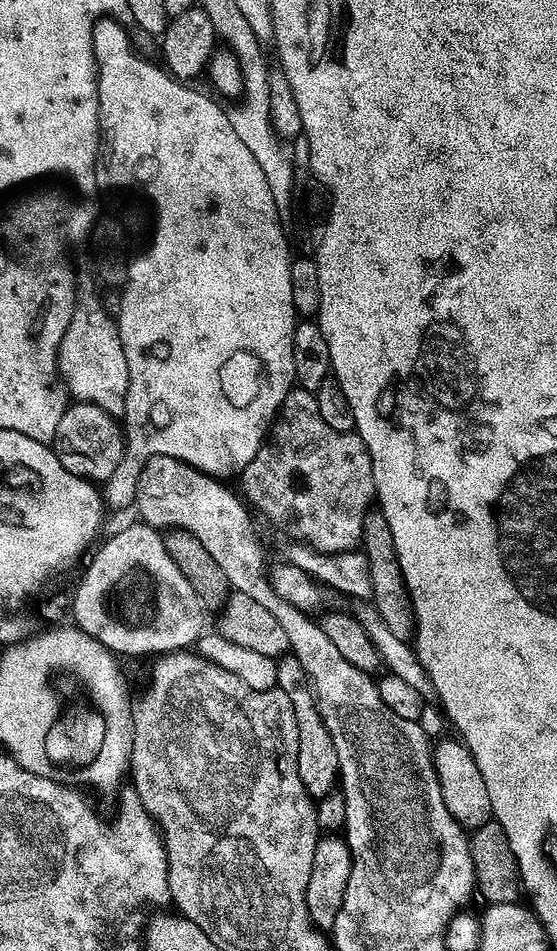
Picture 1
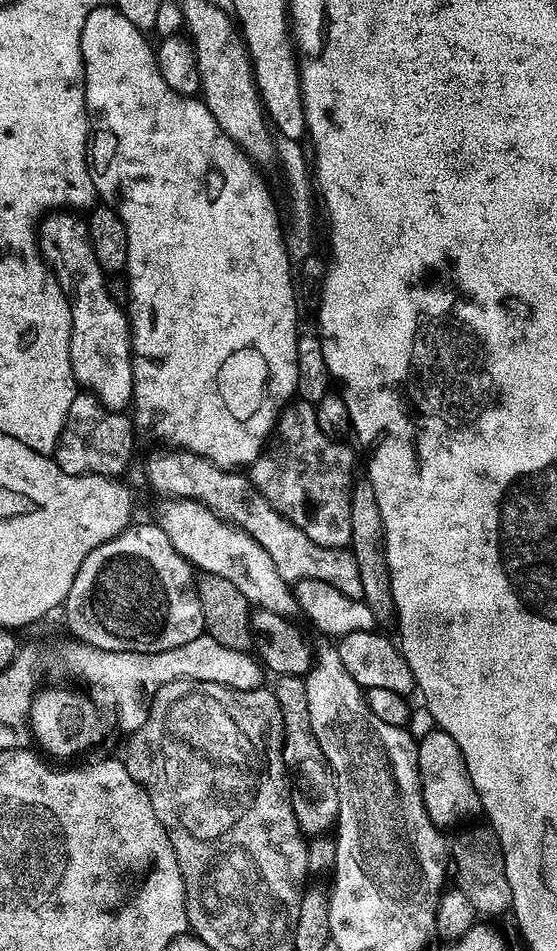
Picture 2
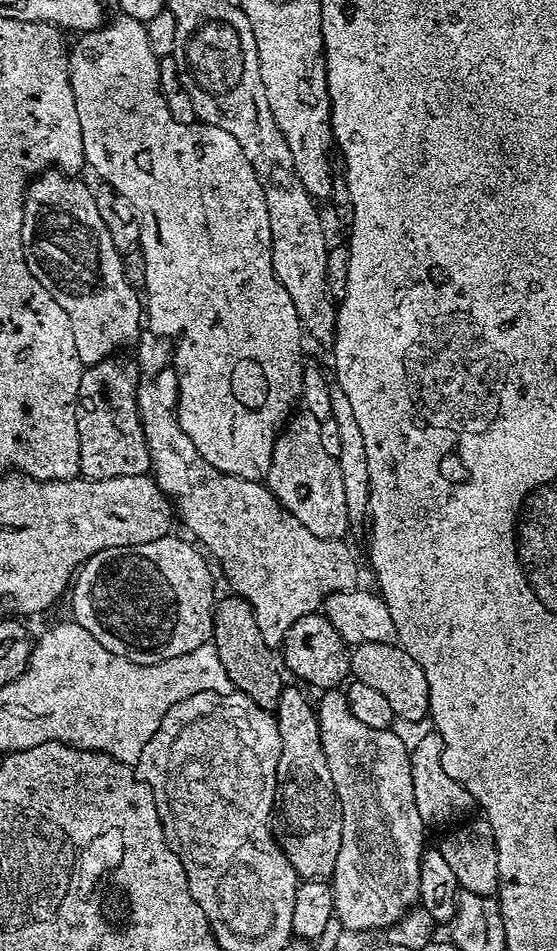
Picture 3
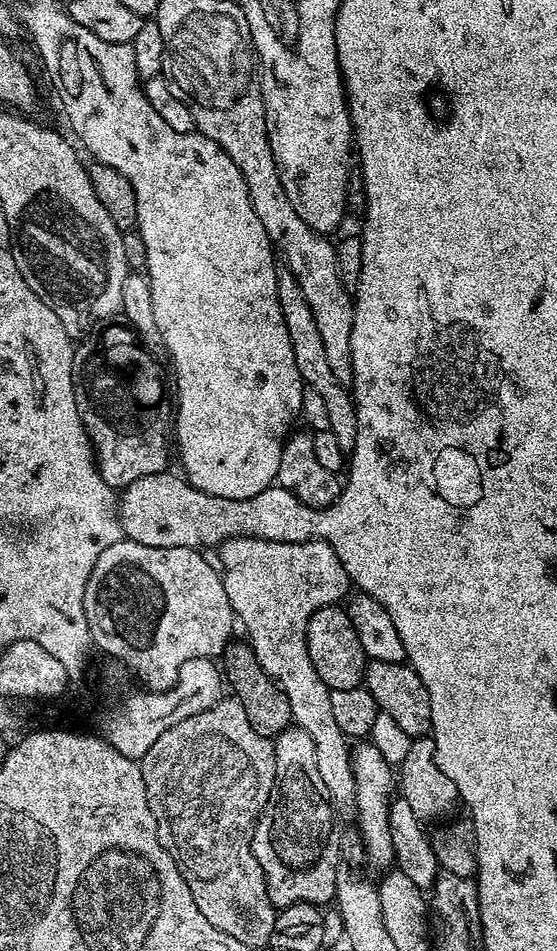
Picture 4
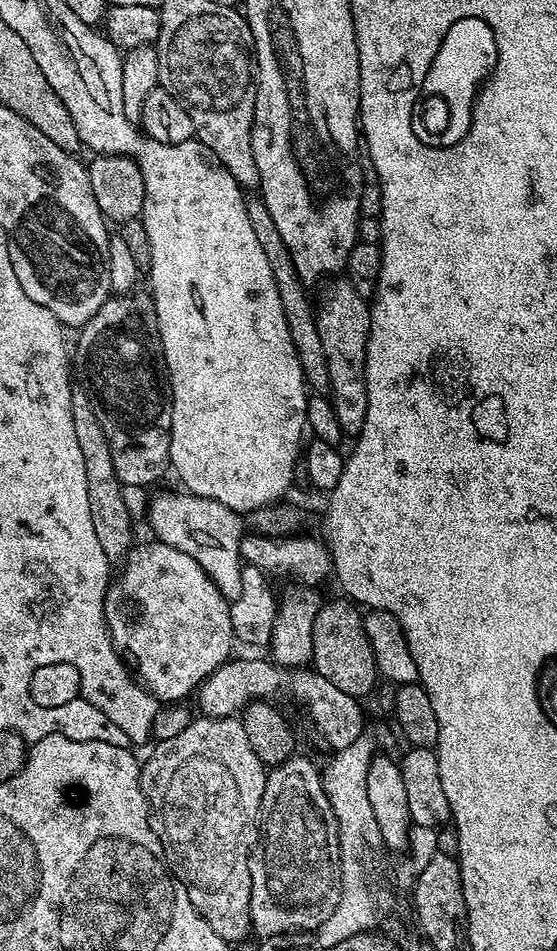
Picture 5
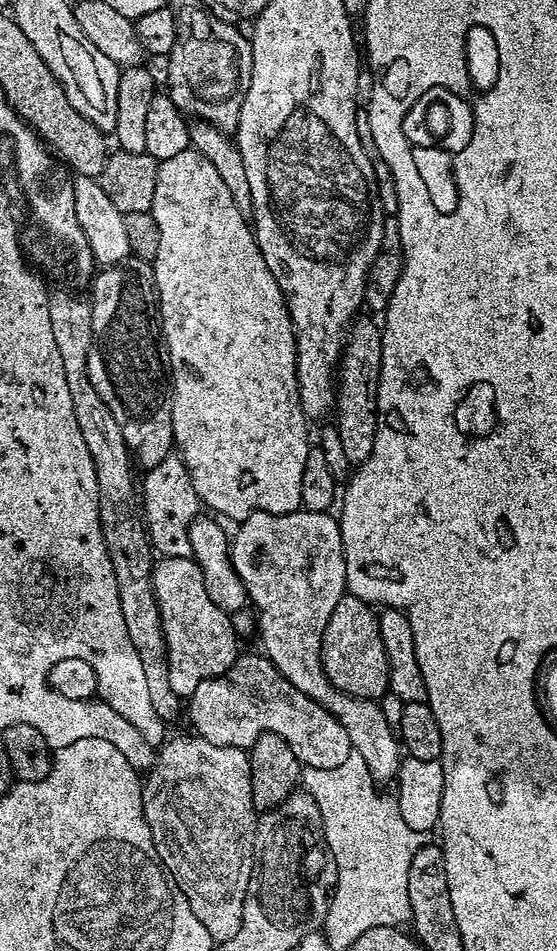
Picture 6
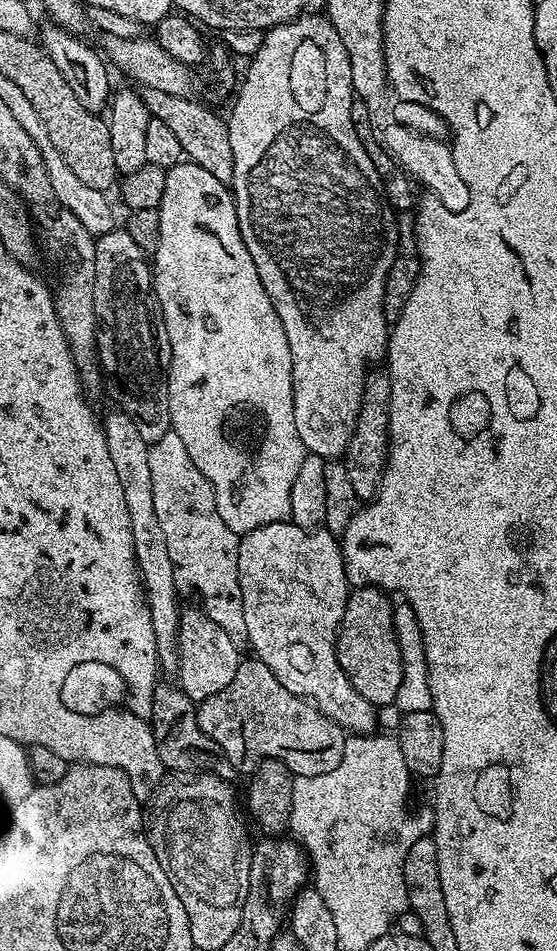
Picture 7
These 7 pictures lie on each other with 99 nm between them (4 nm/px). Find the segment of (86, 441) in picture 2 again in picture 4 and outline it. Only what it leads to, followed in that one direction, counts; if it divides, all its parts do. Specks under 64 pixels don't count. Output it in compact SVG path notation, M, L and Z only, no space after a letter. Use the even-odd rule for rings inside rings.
M116 322L105 323L95 334L75 345L72 389L82 426L92 443L100 477L107 482L109 489L123 490L130 482L138 482L138 478L146 478L146 474L158 474L169 467L168 448L164 445L164 376L152 357L155 355L143 346L135 329L124 322L112 323Z

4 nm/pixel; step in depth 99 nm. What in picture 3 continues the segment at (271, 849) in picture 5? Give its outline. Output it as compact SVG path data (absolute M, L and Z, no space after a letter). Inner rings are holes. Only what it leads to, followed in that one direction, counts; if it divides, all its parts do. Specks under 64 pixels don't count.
M286 686L278 698L278 706L274 715L278 722L278 738L282 738L282 754L278 754L278 770L276 771L276 794L278 807L274 812L274 820L284 832L275 833L276 842L286 854L290 866L296 871L297 877L304 880L318 880L331 877L334 862L338 856L338 846L342 842L342 818L340 803L334 790L334 782L330 778L330 766L320 741L320 723L312 702L308 702L303 687Z

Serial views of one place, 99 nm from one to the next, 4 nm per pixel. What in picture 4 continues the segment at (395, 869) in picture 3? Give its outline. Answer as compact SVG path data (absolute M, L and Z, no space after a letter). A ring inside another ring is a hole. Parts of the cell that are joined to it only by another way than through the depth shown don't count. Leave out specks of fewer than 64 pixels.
M360 742L351 749L352 774L356 787L356 807L354 809L355 831L362 845L362 856L376 868L388 870L394 864L394 842L390 838L388 805L394 796L394 768L388 764L386 757L379 753L371 742ZM365 743L365 744L364 744ZM393 790L393 793L392 793ZM360 831L360 832L359 832Z

